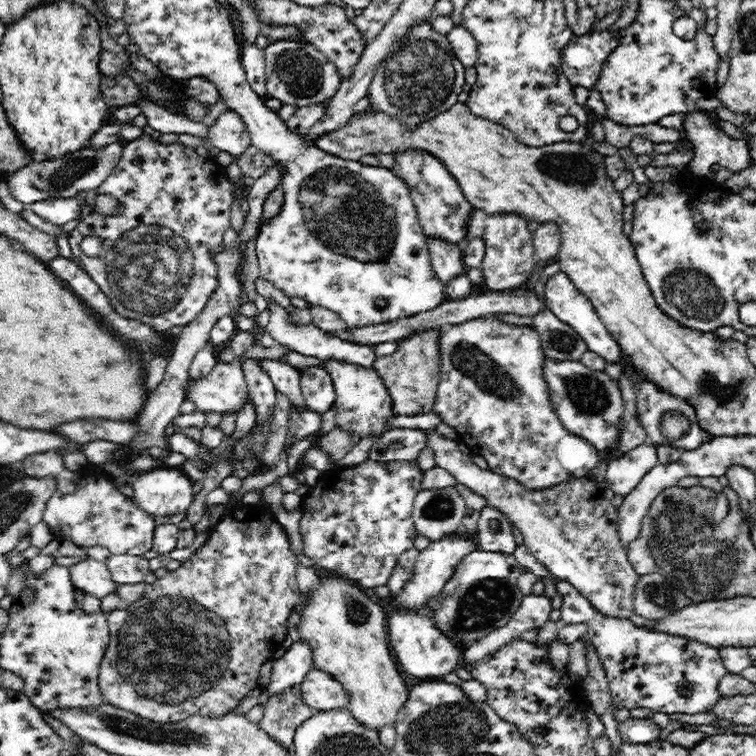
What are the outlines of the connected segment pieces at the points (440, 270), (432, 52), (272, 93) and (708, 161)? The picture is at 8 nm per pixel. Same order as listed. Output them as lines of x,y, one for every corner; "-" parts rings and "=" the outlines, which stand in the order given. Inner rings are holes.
427,238
431,265
442,282
446,283
466,272
463,254
458,245
441,238
=
413,24
397,41
394,42
394,46
392,46
390,48
390,52
388,52
388,54
386,54
386,58
384,58
384,62
382,62
382,64
378,67
378,71
376,72
376,75
374,76
374,80
373,80
373,84
369,87
369,92
368,92
368,96
370,96
370,104
372,104
372,108
376,108
376,110
382,110
382,113
376,113
377,114
386,114
388,117
394,117
396,118
396,121
400,122
400,125
403,126
403,128
405,128
406,133
414,133
416,130
416,128
418,128
418,126
420,125
424,125
425,122
428,121
433,121
434,118
436,118
438,116
438,114
444,114
444,113
448,113
450,109
453,109
454,106
456,106
458,104
458,96
461,92
463,91
463,86
466,84
465,81
465,65
464,63
462,63
460,61
460,59
457,57
456,54
454,54
453,51
453,47
452,47
452,43
449,41
448,36
442,36
442,34
436,34
436,32
432,32
432,30
430,30
430,24
=
280,39
271,41
263,49
265,56
266,89
269,102
277,105
294,105
299,108
310,104
329,104
342,82
334,63
307,42
=
700,111
688,113
683,131
686,133
688,141
692,141
692,145
694,145
694,158
691,160
691,166
688,167
693,176
700,175
710,178
713,169
721,166
732,170
736,174
738,171
748,169
750,165
754,164
750,157
749,136
744,134
740,140
730,138
723,132
720,123
711,114

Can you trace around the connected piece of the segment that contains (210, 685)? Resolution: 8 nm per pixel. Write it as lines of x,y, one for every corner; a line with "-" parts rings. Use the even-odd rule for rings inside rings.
242,503
240,506
224,509
221,519
208,531
207,543
198,548
192,558
182,562
177,570
168,571
164,578
157,579
153,584
146,586
143,598
126,609
114,609
106,614
110,642
108,649
105,650
105,656
102,657
99,670
99,686
105,703
127,710
147,721
154,721
155,724
176,724
192,716
224,717
226,713
238,707
249,692
260,687
260,669
266,661
272,659
273,653
282,647
282,642
288,635
288,618
300,602
297,551
292,548
288,535
282,529
282,525
274,520
270,510
258,503

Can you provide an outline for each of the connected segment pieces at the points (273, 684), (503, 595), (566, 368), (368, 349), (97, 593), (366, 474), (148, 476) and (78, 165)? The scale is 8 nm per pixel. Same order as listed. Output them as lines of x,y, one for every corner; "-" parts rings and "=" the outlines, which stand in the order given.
296,639
279,659
273,660
273,669
266,684
270,697
301,684
305,674
313,669
312,652
308,645
=
475,550
466,555
443,587
443,602
433,618
438,630
463,652
492,630
506,626
523,600
517,586
521,572
522,567
510,553
=
544,358
542,371
548,385
550,405
554,407
564,428
585,438
597,450
614,447
619,440
620,421
624,410
619,383
606,371
595,371
576,361
=
275,302
268,303
268,308
270,312
269,323
264,329
270,333
270,336
274,338
276,343
287,346
290,351
307,357
316,357
323,361
338,360
372,368
374,360
379,359
374,355
371,345
356,344
342,340
340,337
332,336
331,333
320,330
313,322
301,325
294,323
290,319
289,310
=
93,559
78,562
69,567
69,574
76,590
88,592
98,599
117,593
118,585
104,562
=
368,459
351,469
321,471
318,482
306,491
299,504
302,511
299,525
306,556
316,563
317,569
356,582
362,589
386,586
400,556
414,547
418,535
411,512
421,489
422,475
416,461
397,460
378,462
=
159,465
136,476
132,499
151,517
174,516
192,504
193,482
181,468
=
121,142
108,144
100,150
86,148
71,152
60,159
34,160
6,179
11,195
27,207
44,200
76,197
81,190
97,189
113,174
123,154

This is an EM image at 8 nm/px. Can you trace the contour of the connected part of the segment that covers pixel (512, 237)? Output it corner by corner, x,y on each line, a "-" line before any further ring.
475,209
473,222
469,226
468,238
480,236
485,239
485,257
480,266
484,278
484,286
489,291
502,292
522,288
532,274
536,265
533,233
528,228
528,221
516,215
486,215

